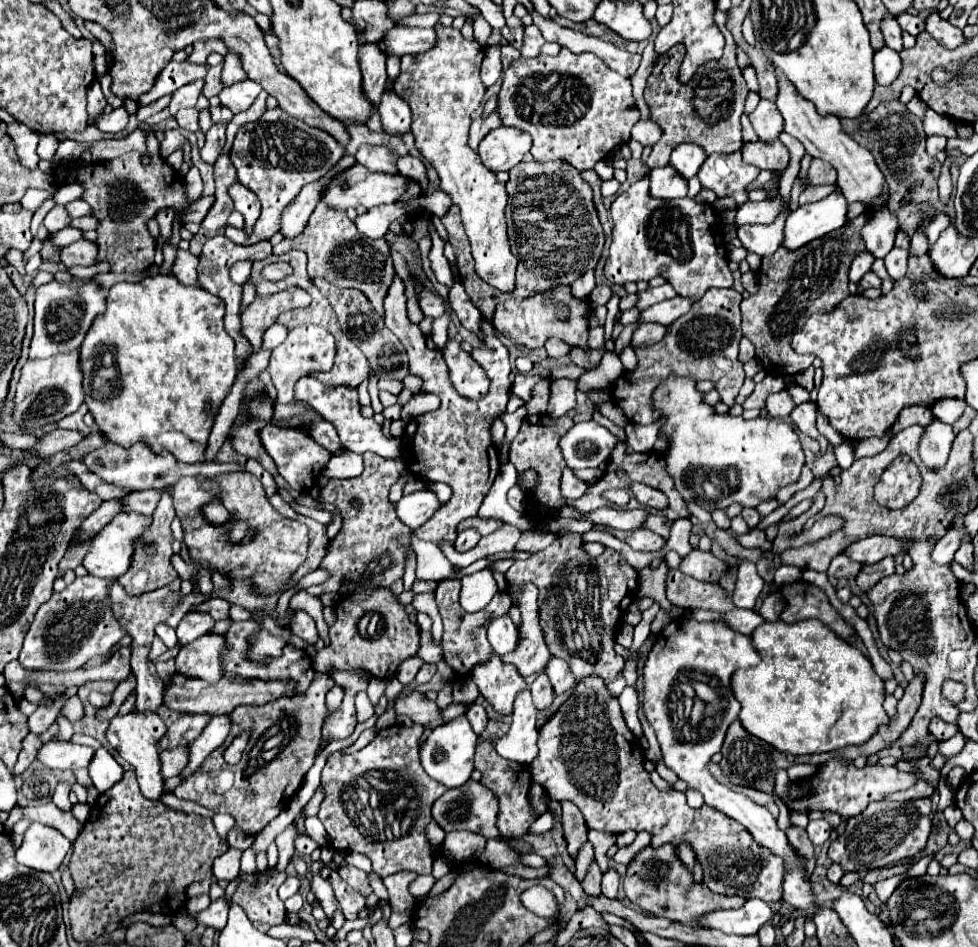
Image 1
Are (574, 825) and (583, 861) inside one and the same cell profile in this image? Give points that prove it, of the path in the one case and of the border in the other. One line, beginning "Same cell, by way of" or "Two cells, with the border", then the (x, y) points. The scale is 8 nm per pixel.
Two cells, with the border (575, 860), (577, 859), (577, 855), (579, 854), (579, 851), (582, 848), (583, 844), (588, 840)

